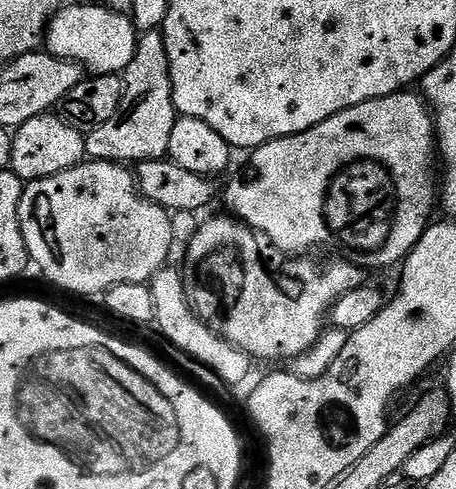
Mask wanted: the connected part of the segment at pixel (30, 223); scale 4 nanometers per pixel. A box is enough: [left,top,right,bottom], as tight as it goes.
[19,161,175,296]

